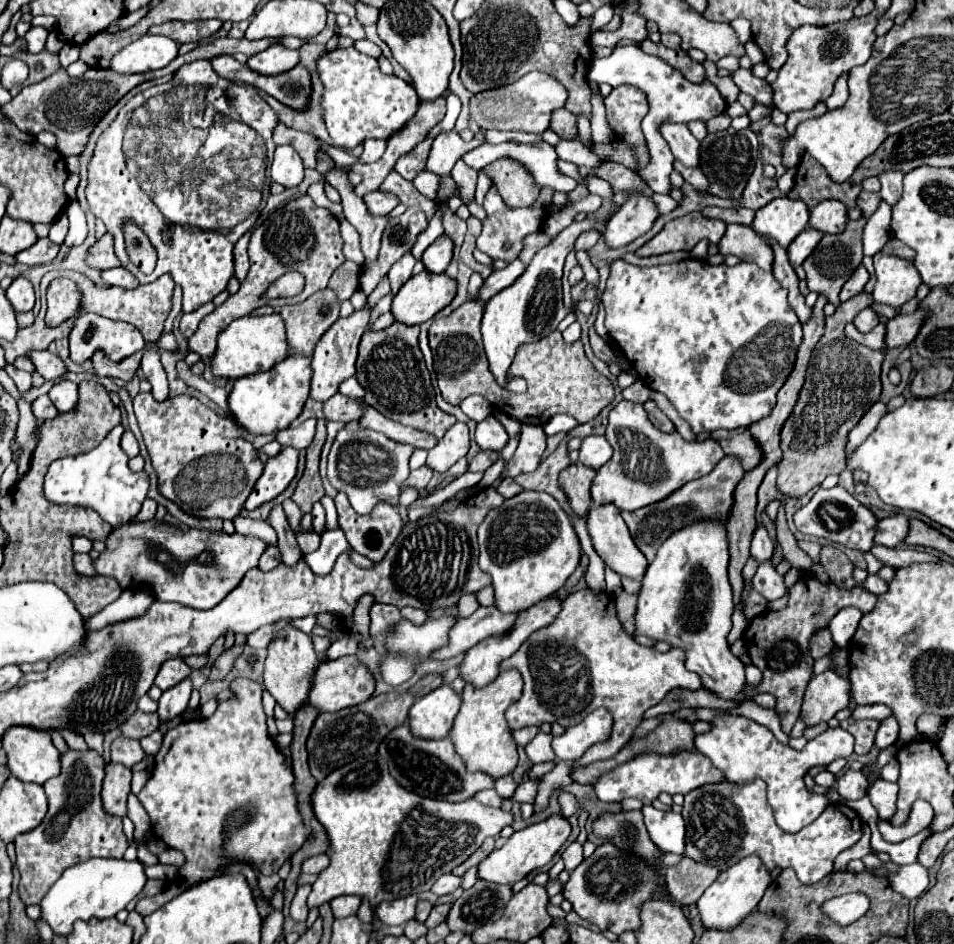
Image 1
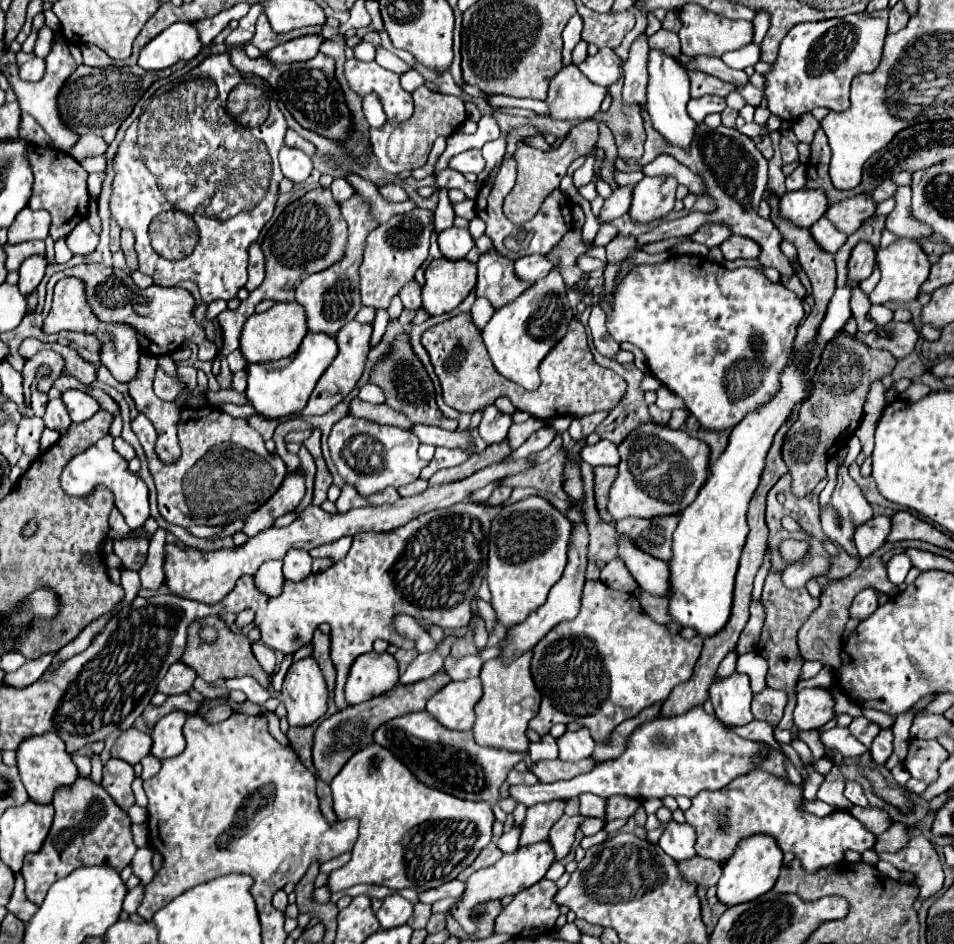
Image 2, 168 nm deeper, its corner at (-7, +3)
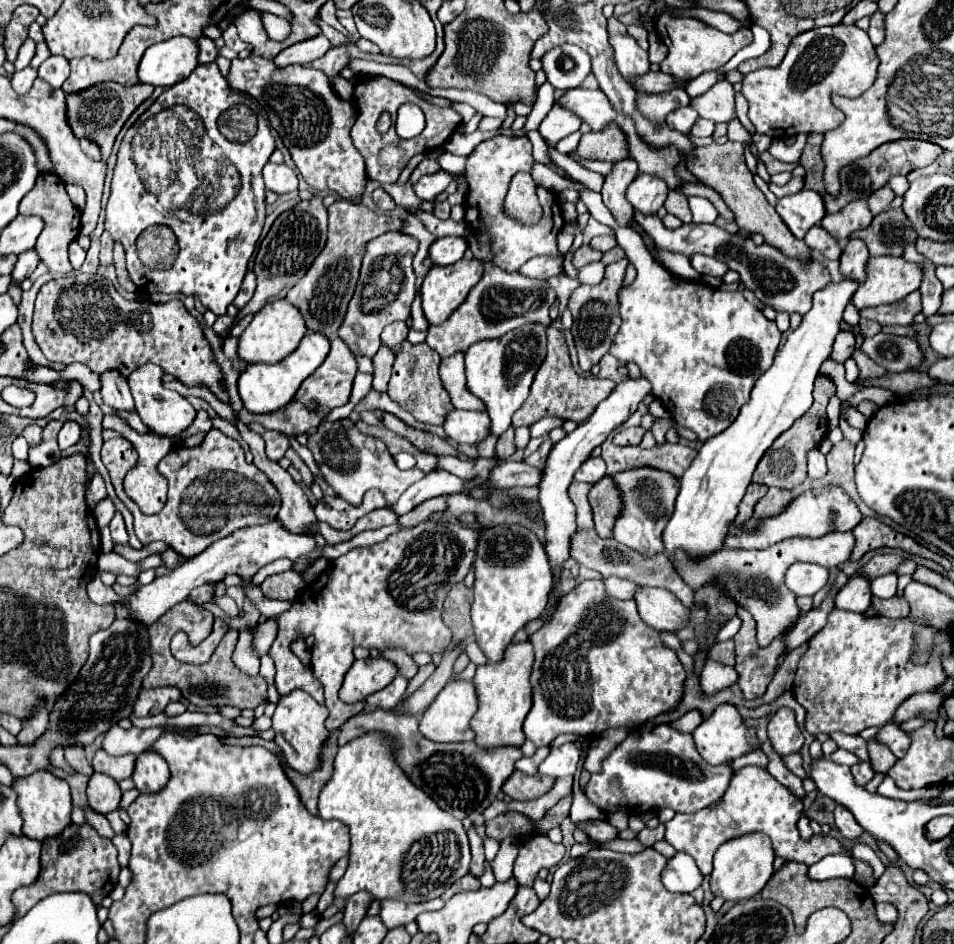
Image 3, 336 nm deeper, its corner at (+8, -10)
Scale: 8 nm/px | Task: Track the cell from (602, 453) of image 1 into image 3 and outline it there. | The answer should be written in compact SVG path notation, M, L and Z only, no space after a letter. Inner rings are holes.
M589 457L577 471L575 471L575 481L579 483L595 483L601 477L605 477L605 461L601 457Z

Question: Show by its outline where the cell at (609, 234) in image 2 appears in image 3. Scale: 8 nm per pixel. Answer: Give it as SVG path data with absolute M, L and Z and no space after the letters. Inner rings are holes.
M601 235L601 237L593 237L591 239L591 247L593 249L599 249L599 251L609 251L609 249L613 249L617 245L617 241L615 241L615 235Z

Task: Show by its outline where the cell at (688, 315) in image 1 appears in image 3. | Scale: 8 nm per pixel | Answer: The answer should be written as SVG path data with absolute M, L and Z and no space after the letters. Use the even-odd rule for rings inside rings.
M585 189L581 191L581 201L599 223L615 231L619 247L623 247L627 259L635 263L637 269L635 281L619 291L623 323L609 353L621 361L635 361L641 367L641 373L653 383L653 395L663 403L663 407L679 425L695 431L699 441L707 441L709 437L725 431L733 423L745 401L749 401L749 393L757 377L761 377L761 373L765 373L769 365L773 365L773 357L781 341L777 325L769 321L739 291L719 291L709 285L683 281L671 275L649 255L643 239L633 229L617 225L613 215L603 205L601 193Z

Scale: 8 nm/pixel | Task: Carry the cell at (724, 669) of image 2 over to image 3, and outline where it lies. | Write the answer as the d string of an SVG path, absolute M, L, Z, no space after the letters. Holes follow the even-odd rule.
M659 725L653 731L631 731L627 739L603 759L603 771L591 775L585 795L593 805L607 813L659 813L665 807L671 807L677 813L695 813L719 801L727 791L731 777L733 771L727 763L713 767L703 761L689 733Z

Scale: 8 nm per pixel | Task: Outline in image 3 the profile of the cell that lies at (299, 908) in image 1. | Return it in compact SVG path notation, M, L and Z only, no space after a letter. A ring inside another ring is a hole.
M329 883L327 889L325 889L325 893L323 893L321 899L319 899L319 905L317 905L317 913L319 913L319 915L333 903L333 891L335 891L335 883Z

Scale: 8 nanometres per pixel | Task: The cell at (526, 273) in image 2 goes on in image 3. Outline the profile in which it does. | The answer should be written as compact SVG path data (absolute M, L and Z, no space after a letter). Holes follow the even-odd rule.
M533 257L519 271L531 279L551 279L563 269L563 257Z

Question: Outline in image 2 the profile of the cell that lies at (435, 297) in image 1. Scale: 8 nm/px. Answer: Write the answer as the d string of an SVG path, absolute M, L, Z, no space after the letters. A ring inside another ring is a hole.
M432 260L424 272L422 310L430 316L452 312L476 284L476 264L468 260Z

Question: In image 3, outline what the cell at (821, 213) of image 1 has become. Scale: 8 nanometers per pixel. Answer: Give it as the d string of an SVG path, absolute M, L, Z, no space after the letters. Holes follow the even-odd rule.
M857 199L857 201L851 201L845 209L841 209L839 213L833 213L833 215L827 215L821 225L835 237L839 239L841 243L849 239L849 235L857 229L865 229L869 227L873 215L867 207L867 201L865 199Z

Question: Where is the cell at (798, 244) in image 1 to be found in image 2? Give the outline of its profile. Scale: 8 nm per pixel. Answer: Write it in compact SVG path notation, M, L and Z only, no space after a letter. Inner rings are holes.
M820 218L816 224L810 226L812 238L820 244L820 248L824 248L824 252L828 254L836 254L836 250L846 242L846 234L840 232L828 218Z

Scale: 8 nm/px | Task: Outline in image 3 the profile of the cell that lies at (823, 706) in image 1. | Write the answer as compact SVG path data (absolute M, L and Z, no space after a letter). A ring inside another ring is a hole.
M781 707L769 715L767 737L779 755L797 753L803 745L803 733L795 723L795 713L789 707Z

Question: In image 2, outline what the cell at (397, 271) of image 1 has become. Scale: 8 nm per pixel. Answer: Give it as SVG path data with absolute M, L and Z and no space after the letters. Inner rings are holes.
M412 278L398 294L402 298L402 304L404 308L412 308L412 310L418 310L420 308L420 284L416 282L416 278Z

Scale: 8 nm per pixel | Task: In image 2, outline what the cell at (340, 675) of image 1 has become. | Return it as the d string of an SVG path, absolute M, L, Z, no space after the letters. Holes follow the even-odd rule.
M388 652L358 656L348 670L344 696L348 704L360 704L388 692L398 682L398 664Z

